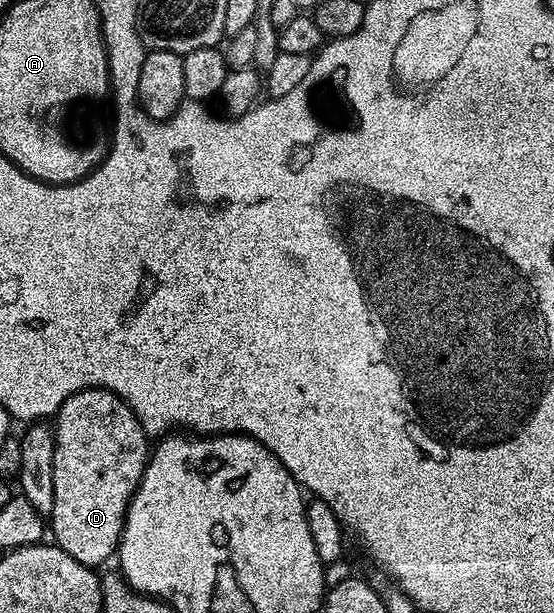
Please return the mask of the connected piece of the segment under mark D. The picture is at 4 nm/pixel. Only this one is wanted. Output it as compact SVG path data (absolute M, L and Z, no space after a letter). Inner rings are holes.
M91 387L66 397L54 416L54 430L54 509L50 516L50 535L55 546L70 553L74 561L100 569L111 555L113 558L117 554L124 515L148 463L150 439L127 401L104 387Z

